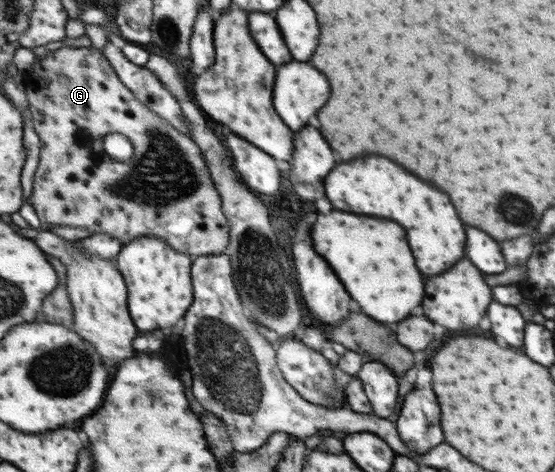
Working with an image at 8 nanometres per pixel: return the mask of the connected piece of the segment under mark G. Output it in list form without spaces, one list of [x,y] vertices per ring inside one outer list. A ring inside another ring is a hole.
[[[65,46],[60,50],[51,51],[46,57],[38,57],[29,71],[29,75],[25,76],[26,84],[28,85],[30,108],[33,112],[34,127],[41,139],[41,160],[35,174],[31,203],[35,207],[44,228],[50,225],[84,227],[92,235],[114,235],[117,239],[124,241],[124,245],[145,236],[157,236],[163,240],[167,240],[171,246],[176,247],[179,251],[192,255],[195,258],[204,255],[228,253],[233,239],[232,225],[230,224],[231,221],[228,218],[228,214],[224,211],[224,199],[219,188],[216,186],[216,180],[214,177],[211,177],[211,171],[209,171],[209,167],[205,163],[202,147],[191,136],[177,130],[168,119],[165,119],[162,115],[153,111],[146,103],[143,103],[133,93],[133,90],[125,85],[124,80],[117,73],[116,67],[110,66],[104,50],[93,48],[93,46],[86,48]],[[110,133],[122,133],[131,139],[136,149],[133,160],[128,162],[119,161],[106,150],[106,137]]]

